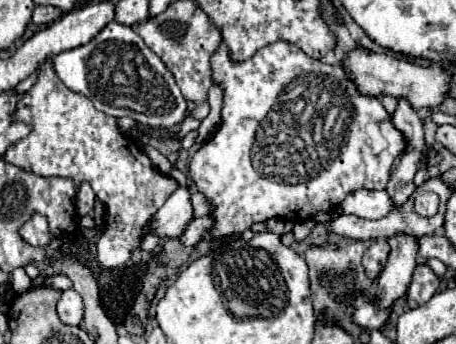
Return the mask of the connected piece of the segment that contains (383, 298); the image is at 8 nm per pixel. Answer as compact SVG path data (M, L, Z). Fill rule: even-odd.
M391 237L389 261L379 277L377 299L381 305L391 307L401 295L405 295L413 269L417 265L417 241L411 237Z

